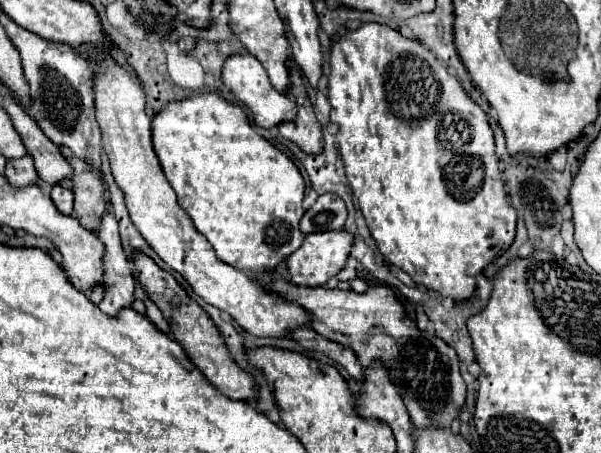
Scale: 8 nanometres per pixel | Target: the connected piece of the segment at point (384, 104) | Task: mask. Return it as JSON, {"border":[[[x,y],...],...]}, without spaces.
{"border":[[[367,23],[355,31],[347,31],[343,37],[331,43],[327,99],[331,103],[331,123],[337,127],[335,141],[337,141],[343,165],[345,165],[345,175],[349,179],[353,197],[357,199],[357,207],[365,217],[365,223],[369,227],[369,233],[379,253],[393,267],[405,271],[407,275],[411,275],[415,283],[421,283],[427,289],[439,291],[441,295],[453,297],[455,301],[471,297],[475,291],[475,275],[481,273],[503,249],[511,245],[515,237],[515,223],[517,223],[517,211],[509,203],[505,203],[505,189],[503,189],[501,171],[497,165],[499,159],[495,155],[493,131],[487,123],[485,111],[467,97],[459,79],[453,77],[449,69],[427,47],[423,47],[423,43],[401,35],[397,29],[391,29],[387,25],[377,25],[377,23]]]}

